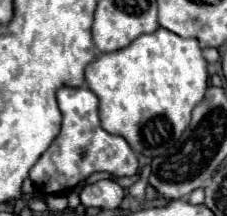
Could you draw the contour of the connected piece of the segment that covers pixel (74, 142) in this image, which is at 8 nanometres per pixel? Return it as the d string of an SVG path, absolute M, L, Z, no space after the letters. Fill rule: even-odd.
M61 87L57 89L57 103L63 113L63 125L57 139L41 155L37 165L31 169L29 177L35 189L43 195L59 195L71 187L77 187L95 171L107 171L117 177L137 173L137 157L131 151L129 143L107 133L99 123L97 97L87 87Z

